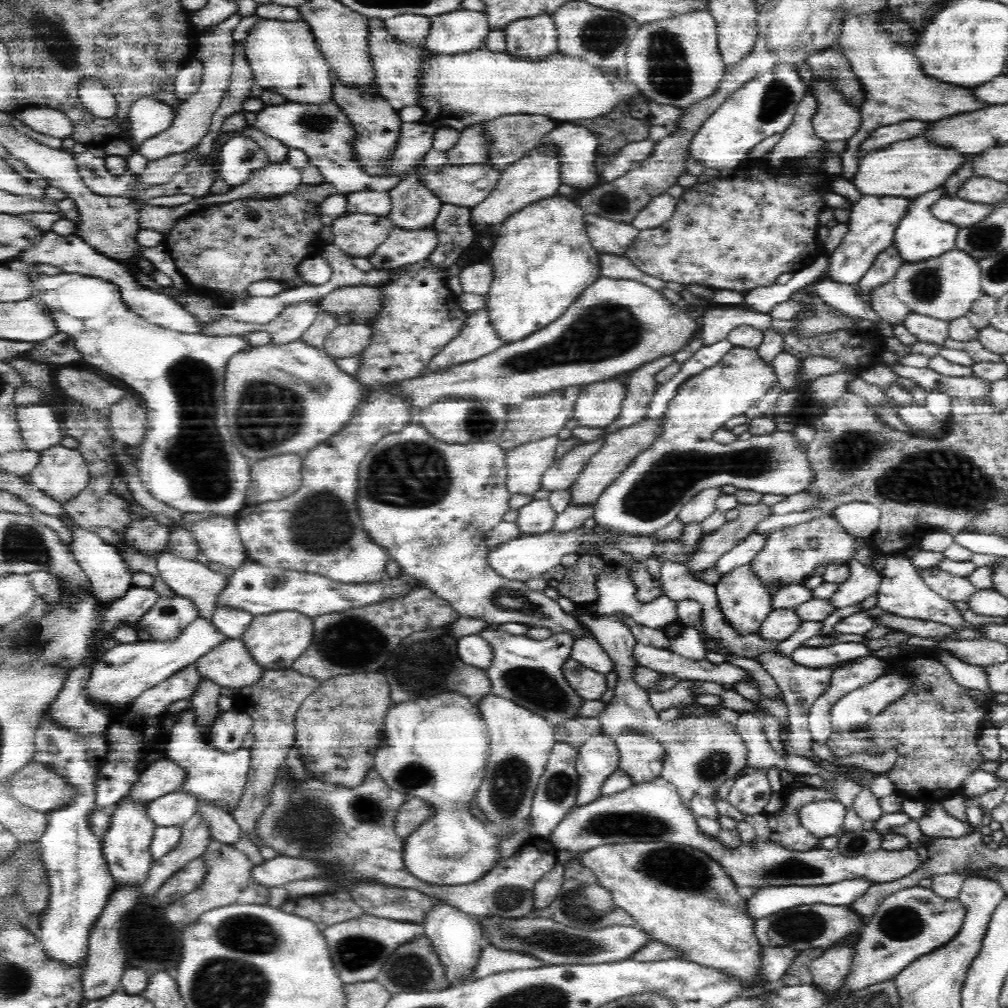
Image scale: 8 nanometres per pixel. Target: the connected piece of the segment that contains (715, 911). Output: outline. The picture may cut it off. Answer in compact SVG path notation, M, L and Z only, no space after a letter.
M665 842L604 843L582 853L577 861L596 875L598 883L612 893L616 906L634 917L637 925L652 935L651 940L661 942L676 951L683 952L686 961L700 966L723 969L751 983L760 966L760 941L756 936L756 920L745 912L745 900L732 879L720 864L700 849L688 845Z

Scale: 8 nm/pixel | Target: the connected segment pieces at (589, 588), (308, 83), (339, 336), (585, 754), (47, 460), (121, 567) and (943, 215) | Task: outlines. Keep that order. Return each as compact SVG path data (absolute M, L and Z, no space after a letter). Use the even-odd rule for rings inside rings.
M580 554L576 564L565 568L565 575L559 581L557 590L560 596L570 598L577 605L589 604L594 605L599 598L598 587L596 582L600 578L602 572L608 570L608 564L604 562L598 555Z
M260 19L245 40L245 56L255 83L263 86L267 94L282 96L289 102L324 103L333 99L330 66L319 49L310 23L304 19Z
M342 324L330 332L324 342L325 353L335 359L360 354L372 341L372 330L366 324Z
M604 733L590 736L589 740L579 747L579 757L574 761L578 773L578 796L576 796L575 806L586 806L590 801L602 795L602 783L612 771L616 770L619 760L620 751L618 751L615 739Z
M57 443L40 451L40 462L30 474L30 482L62 503L75 499L86 488L89 477L83 454Z
M69 515L62 521L71 530L73 540L71 542L71 553L74 555L74 560L84 571L84 574L88 576L92 595L94 595L96 603L105 607L121 599L121 596L126 594L133 582L130 565L120 554L120 550L109 542L102 540L99 536L84 530L72 518L69 518Z
M948 195L941 197L931 207L931 213L935 215L935 218L958 227L983 222L984 218L990 217L992 212L995 212L995 204L969 202L956 196L950 198Z

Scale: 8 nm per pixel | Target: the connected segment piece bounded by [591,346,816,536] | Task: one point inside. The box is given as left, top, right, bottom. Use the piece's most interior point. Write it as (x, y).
(684, 459)

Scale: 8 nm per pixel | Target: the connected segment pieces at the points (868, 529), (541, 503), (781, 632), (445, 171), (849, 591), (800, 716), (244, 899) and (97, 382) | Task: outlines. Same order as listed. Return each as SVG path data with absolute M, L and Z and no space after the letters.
M848 502L834 508L832 514L848 534L866 540L874 533L880 522L880 509L867 502Z
M534 499L518 510L515 520L522 535L542 534L550 531L555 523L557 512L546 499Z
M773 609L766 617L766 620L762 622L758 633L760 633L760 637L766 640L776 640L780 642L790 638L790 636L798 630L802 621L803 620L798 617L796 609Z
M482 162L466 166L448 164L439 171L422 168L420 173L421 183L443 203L474 208L495 191L502 171Z
M848 560L850 577L840 583L830 601L837 608L855 605L857 602L872 596L877 592L884 576L873 566L862 565L855 560Z
M776 650L766 651L757 656L757 661L764 667L768 674L772 675L776 685L778 685L778 693L784 696L785 704L789 709L789 740L786 744L786 753L792 756L803 756L809 760L816 761L816 755L812 753L812 734L809 731L809 713L812 704L822 696L832 680L833 671L828 667L816 668L808 665L796 663L791 656L786 656Z
M212 839L200 857L204 858L207 867L207 876L204 877L204 882L192 892L190 897L178 899L171 905L163 908L164 916L176 928L184 928L184 926L198 921L204 913L220 908L220 906L260 903L269 900L270 894L268 889L260 886L259 882L256 882L254 877L252 877L254 864L250 861L250 858L238 849L235 849L231 844Z
M62 368L56 374L56 380L60 390L78 400L81 405L96 409L109 410L118 400L126 398L126 390L102 380L100 376L92 374L88 370L76 370L76 368Z

